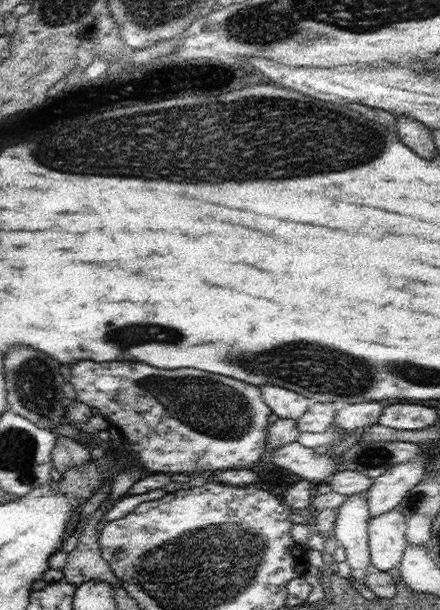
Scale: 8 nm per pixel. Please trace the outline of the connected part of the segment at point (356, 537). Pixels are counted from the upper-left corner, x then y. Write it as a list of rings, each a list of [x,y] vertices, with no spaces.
[[[367,491],[348,495],[339,506],[331,536],[343,545],[347,563],[352,569],[351,578],[364,583],[370,562],[368,523],[371,517]]]

